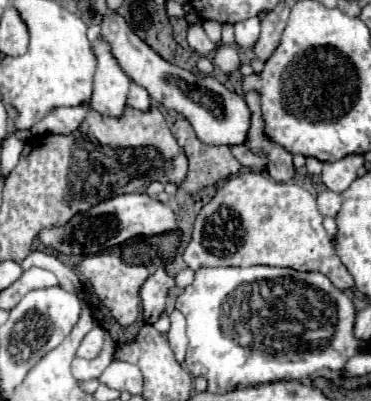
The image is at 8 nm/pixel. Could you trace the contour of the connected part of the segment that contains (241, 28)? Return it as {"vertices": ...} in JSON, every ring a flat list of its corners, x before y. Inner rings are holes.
{"vertices":[[251,17,247,21,235,23,235,41,243,49,253,49,257,39,259,39,259,17]]}

